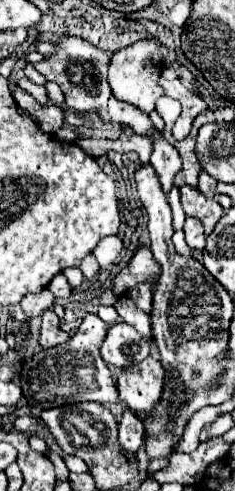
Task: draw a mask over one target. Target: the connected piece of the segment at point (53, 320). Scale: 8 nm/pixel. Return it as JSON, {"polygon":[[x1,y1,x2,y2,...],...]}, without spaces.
{"polygon":[[49,309,43,313,43,325,41,325,41,337,39,345,41,347,55,347,63,341,67,341,69,335,59,329,59,317]]}

